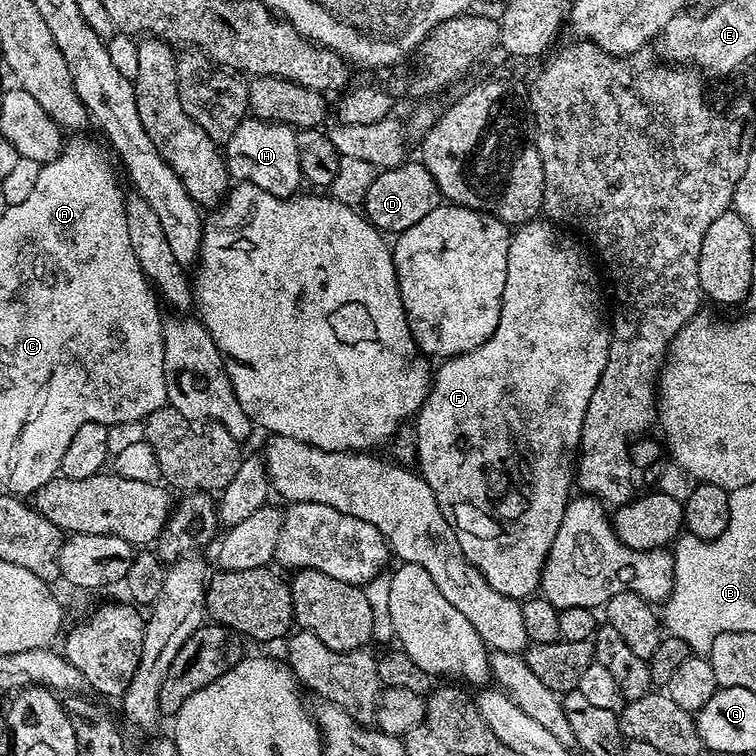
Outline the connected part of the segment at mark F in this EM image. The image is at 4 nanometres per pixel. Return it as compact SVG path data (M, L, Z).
M537 218L511 233L512 241L508 251L508 269L506 270L506 290L500 311L500 321L494 334L482 346L470 350L461 356L454 356L443 361L440 369L435 369L432 386L428 389L428 397L424 399L414 423L417 437L417 455L419 475L436 494L436 501L444 515L456 529L456 537L462 546L469 562L486 578L486 582L498 594L509 600L523 602L533 595L532 592L541 587L544 574L544 563L548 557L550 546L560 529L564 512L574 492L574 473L578 468L578 453L582 438L582 424L586 418L586 408L590 406L590 396L602 378L602 370L606 366L610 328L600 317L600 288L592 281L592 268L584 264L584 256L572 244L567 244L560 237L561 229L555 223L544 218Z

